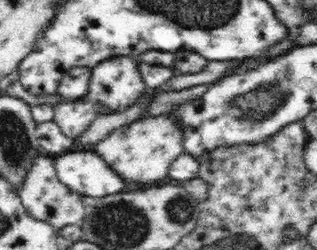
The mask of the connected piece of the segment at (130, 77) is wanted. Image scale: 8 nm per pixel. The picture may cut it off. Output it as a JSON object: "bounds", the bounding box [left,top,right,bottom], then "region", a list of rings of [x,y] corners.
{"bounds":[53,56,149,140],"region":[[[119,56],[101,61],[95,67],[90,68],[88,95],[70,101],[68,104],[56,105],[53,109],[53,122],[59,126],[63,134],[73,140],[77,135],[81,135],[89,124],[105,110],[107,113],[118,112],[135,105],[148,93],[149,89],[141,75],[140,63],[137,57]]]}

